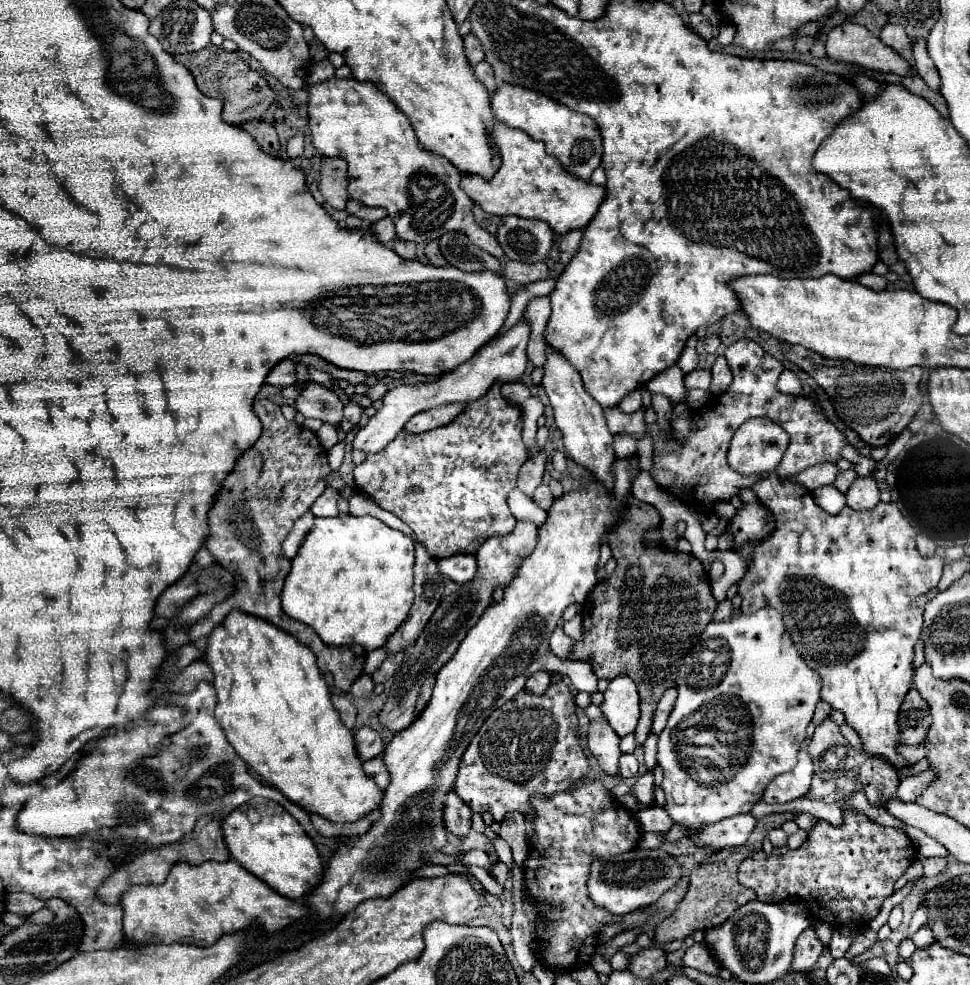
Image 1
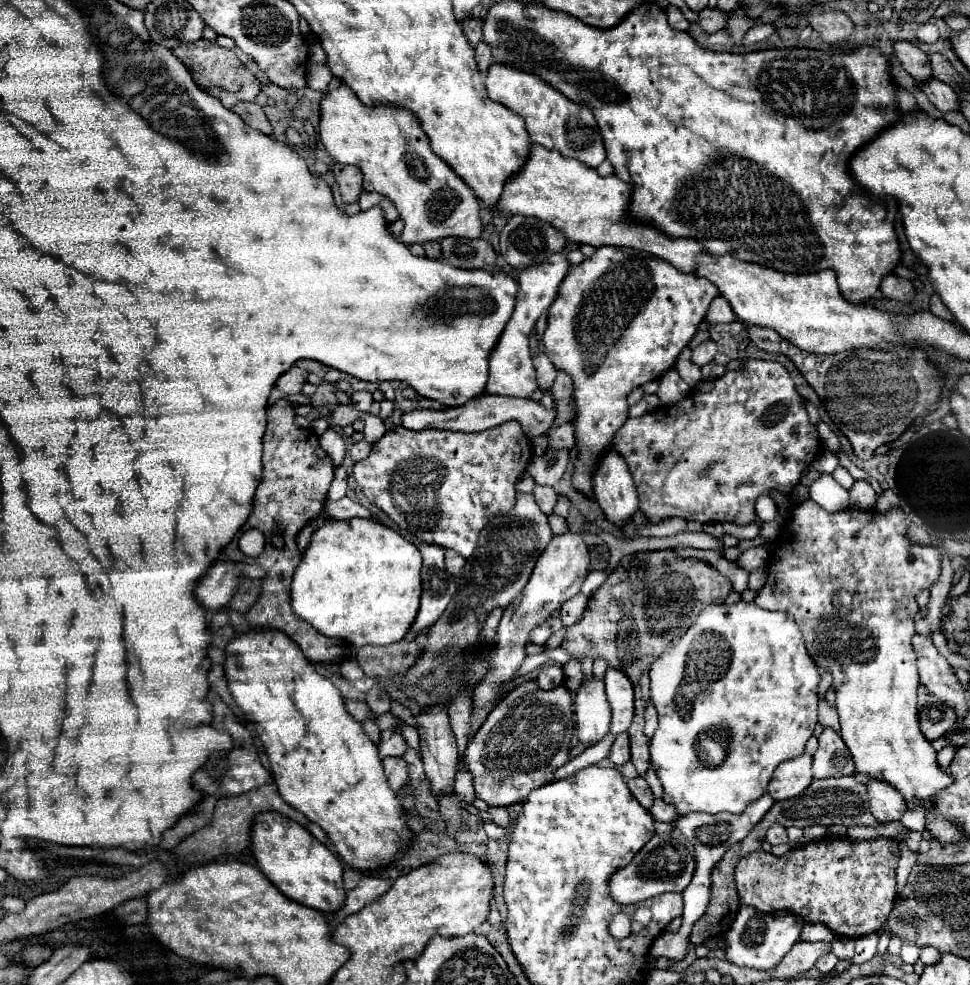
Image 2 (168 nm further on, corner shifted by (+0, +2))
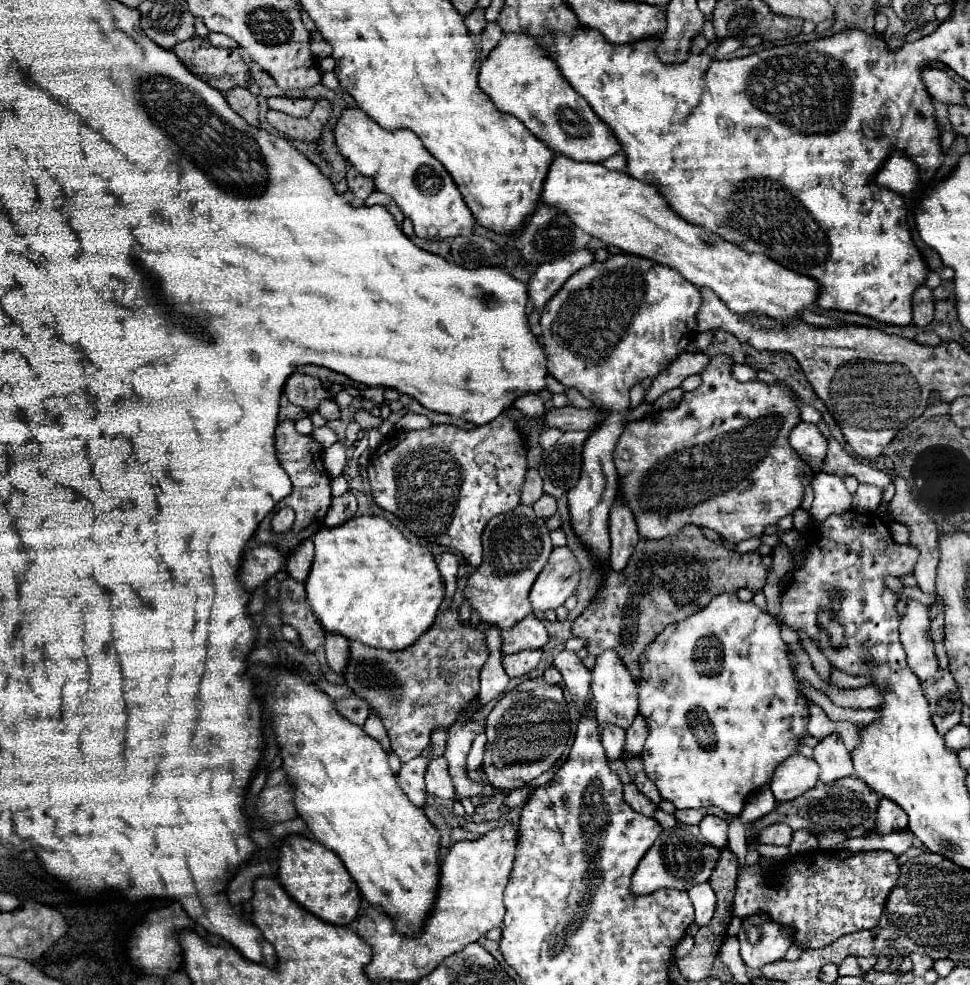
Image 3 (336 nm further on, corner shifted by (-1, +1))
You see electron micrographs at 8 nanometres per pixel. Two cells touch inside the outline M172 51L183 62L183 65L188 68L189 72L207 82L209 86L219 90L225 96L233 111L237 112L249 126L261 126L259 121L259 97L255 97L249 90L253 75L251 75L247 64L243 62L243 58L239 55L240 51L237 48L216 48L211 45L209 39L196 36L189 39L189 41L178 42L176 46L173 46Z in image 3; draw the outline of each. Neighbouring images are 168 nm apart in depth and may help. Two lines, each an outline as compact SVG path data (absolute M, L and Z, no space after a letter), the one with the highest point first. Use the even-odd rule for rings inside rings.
M196 36L189 39L189 41L178 42L176 46L173 46L172 51L183 62L183 65L188 68L189 72L207 82L209 86L219 90L223 95L229 93L229 90L237 89L238 87L250 88L253 75L251 75L247 64L243 62L243 58L239 55L240 51L237 48L216 48L211 45L209 39Z
M238 87L224 94L233 111L245 120L249 126L260 127L258 99L247 88Z

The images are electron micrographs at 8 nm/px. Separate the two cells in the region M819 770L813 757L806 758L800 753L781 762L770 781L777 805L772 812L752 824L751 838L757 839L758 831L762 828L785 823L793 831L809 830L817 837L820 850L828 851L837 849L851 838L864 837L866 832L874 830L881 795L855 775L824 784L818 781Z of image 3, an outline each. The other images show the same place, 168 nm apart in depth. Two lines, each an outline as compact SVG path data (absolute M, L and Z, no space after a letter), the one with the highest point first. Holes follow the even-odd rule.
M800 753L781 762L770 781L770 789L777 803L802 796L818 783L819 766L815 759Z
M855 777L840 778L836 782L824 784L818 781L814 788L788 802L777 803L774 810L758 819L752 824L751 838L757 839L758 831L772 824L785 823L797 829L809 830L817 837L820 850L834 850L847 840L856 837L864 837L866 832L874 830L877 807L881 795L872 790L866 782Z

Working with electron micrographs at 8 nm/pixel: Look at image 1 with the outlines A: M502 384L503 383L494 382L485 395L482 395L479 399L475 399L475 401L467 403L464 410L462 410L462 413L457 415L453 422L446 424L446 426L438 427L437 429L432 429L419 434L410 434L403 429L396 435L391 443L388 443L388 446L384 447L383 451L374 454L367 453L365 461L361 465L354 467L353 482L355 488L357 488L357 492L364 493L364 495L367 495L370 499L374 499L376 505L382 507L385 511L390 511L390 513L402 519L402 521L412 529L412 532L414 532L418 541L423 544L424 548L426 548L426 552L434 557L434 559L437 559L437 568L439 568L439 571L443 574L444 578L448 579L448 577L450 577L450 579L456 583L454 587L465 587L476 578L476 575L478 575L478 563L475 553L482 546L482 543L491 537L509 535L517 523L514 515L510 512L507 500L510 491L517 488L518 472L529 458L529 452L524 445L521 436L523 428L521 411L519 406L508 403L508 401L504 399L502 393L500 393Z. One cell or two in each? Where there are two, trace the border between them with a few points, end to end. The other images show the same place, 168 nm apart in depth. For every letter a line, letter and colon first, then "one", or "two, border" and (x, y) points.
A: two, border (474, 554), (460, 552), (437, 560)

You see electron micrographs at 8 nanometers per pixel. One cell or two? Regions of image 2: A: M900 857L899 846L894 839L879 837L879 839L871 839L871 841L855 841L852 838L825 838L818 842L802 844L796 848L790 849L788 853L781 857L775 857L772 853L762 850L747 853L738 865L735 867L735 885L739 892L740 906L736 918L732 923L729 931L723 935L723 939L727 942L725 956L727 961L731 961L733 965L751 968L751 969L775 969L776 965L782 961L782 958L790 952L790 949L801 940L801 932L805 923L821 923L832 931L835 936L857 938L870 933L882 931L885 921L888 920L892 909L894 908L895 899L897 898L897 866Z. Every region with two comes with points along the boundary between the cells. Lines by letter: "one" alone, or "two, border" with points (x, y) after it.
A: two, border (740, 906), (750, 905), (760, 912), (792, 912), (805, 922)

